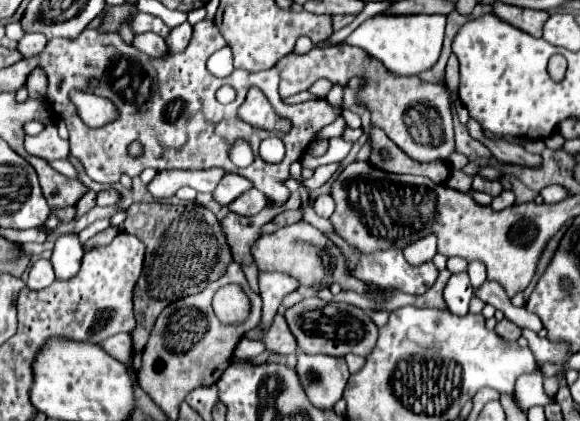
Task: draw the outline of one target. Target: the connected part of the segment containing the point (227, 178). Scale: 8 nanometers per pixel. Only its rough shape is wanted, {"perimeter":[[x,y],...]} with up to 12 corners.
{"perimeter":[[225,174],[213,190],[217,204],[229,206],[253,188],[239,174]]}

